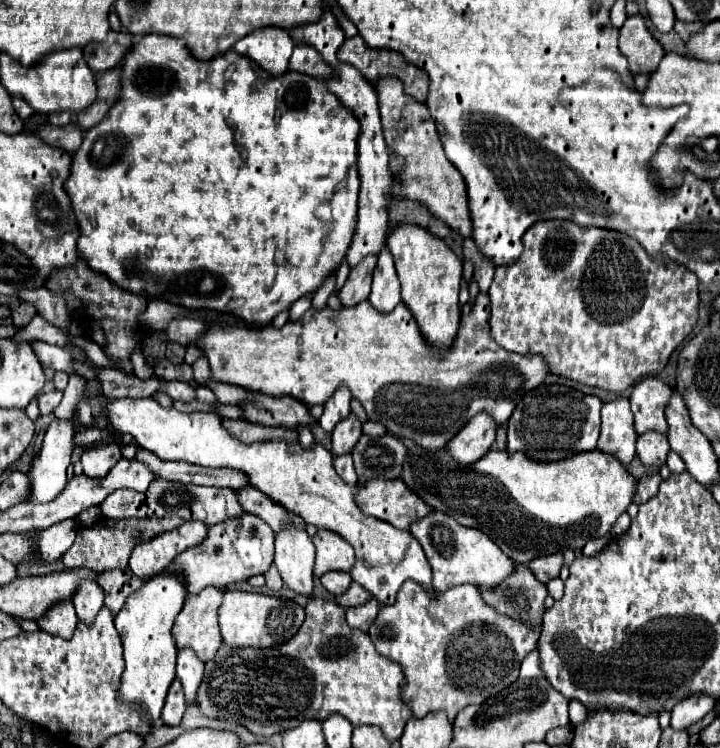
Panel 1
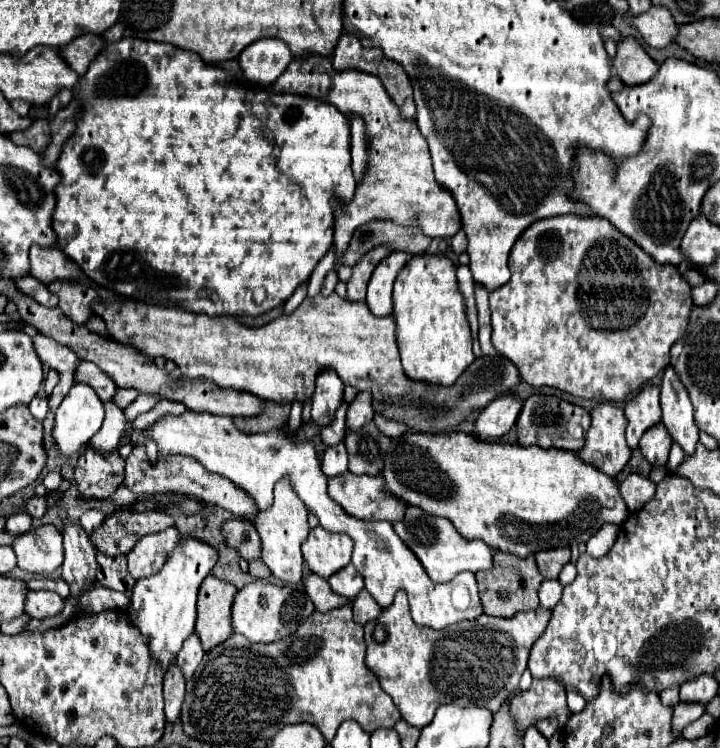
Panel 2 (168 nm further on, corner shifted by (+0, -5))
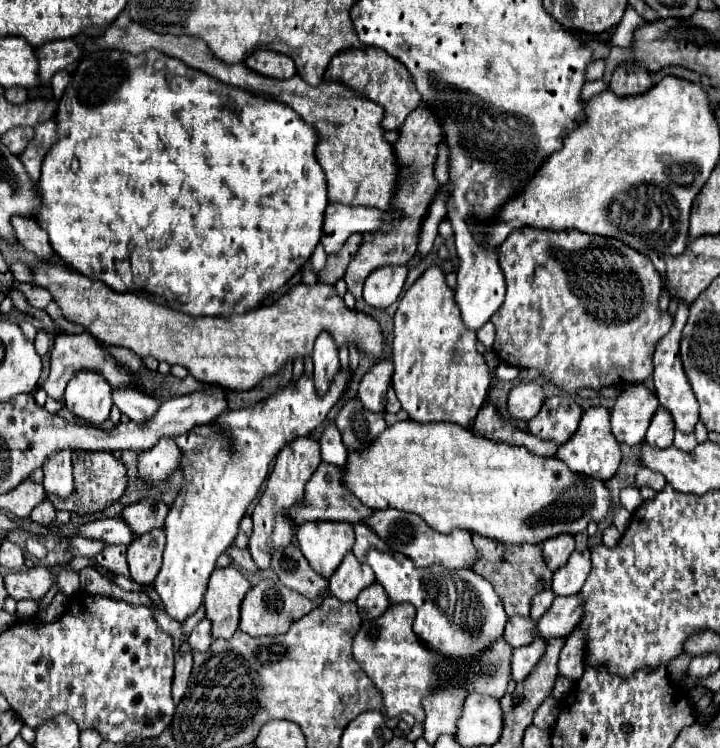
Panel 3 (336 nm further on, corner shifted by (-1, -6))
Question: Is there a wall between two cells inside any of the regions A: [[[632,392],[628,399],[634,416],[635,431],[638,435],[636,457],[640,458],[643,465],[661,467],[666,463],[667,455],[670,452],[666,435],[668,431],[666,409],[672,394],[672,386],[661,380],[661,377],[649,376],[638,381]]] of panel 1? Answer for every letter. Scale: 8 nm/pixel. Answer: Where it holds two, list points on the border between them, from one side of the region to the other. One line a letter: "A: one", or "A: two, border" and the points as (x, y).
A: two, border (665, 434), (656, 430), (648, 430), (638, 435)

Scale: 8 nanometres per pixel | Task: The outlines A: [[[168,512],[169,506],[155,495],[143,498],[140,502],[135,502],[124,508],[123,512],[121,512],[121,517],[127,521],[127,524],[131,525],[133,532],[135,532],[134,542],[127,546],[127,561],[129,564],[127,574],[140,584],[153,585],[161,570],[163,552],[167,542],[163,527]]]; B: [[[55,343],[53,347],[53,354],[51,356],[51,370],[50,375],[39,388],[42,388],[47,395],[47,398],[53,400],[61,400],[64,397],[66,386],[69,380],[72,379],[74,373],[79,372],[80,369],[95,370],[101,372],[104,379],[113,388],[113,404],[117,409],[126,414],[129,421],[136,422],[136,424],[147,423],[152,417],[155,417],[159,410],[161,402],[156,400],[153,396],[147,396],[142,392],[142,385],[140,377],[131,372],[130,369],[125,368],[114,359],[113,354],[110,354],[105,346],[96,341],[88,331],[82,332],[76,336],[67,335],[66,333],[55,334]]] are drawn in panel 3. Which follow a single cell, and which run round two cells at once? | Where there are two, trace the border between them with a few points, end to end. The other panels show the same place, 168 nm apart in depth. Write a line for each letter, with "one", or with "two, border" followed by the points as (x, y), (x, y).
A: two, border (162, 529), (155, 528), (135, 537)
B: two, border (113, 390), (132, 387), (141, 391)

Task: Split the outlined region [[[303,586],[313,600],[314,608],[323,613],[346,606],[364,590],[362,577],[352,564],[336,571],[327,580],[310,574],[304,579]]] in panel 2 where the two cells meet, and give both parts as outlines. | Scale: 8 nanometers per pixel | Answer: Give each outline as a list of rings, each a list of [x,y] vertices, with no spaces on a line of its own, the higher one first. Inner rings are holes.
[[[352,564],[336,571],[336,573],[333,573],[326,581],[329,582],[331,590],[334,591],[334,593],[338,593],[350,601],[354,600],[355,596],[364,590],[362,577]]]
[[[308,575],[304,579],[303,586],[308,597],[313,600],[314,608],[318,609],[319,612],[327,613],[350,603],[350,600],[347,600],[347,598],[334,593],[329,582],[326,579],[319,578],[319,575]]]

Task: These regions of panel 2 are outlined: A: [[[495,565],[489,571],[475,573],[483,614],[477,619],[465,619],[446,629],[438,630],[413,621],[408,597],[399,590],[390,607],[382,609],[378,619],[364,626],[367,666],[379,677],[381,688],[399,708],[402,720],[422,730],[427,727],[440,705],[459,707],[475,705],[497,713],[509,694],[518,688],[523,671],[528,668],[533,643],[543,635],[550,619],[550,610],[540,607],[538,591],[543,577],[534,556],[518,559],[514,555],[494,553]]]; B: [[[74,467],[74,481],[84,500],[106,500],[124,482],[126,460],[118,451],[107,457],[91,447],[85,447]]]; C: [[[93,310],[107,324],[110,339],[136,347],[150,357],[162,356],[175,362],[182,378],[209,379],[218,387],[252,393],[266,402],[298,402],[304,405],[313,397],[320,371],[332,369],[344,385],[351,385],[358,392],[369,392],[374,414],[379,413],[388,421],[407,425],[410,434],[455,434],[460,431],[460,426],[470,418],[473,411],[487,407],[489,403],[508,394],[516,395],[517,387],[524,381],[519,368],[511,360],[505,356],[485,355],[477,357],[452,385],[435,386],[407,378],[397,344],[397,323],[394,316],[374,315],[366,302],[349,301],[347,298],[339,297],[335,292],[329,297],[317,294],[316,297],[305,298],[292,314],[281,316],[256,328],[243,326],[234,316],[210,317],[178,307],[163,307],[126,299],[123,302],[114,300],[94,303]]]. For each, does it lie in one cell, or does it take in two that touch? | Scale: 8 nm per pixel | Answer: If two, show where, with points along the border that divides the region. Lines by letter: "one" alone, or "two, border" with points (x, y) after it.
A: two, border (539, 605), (535, 610), (519, 611), (507, 617), (483, 613)
B: one
C: one

